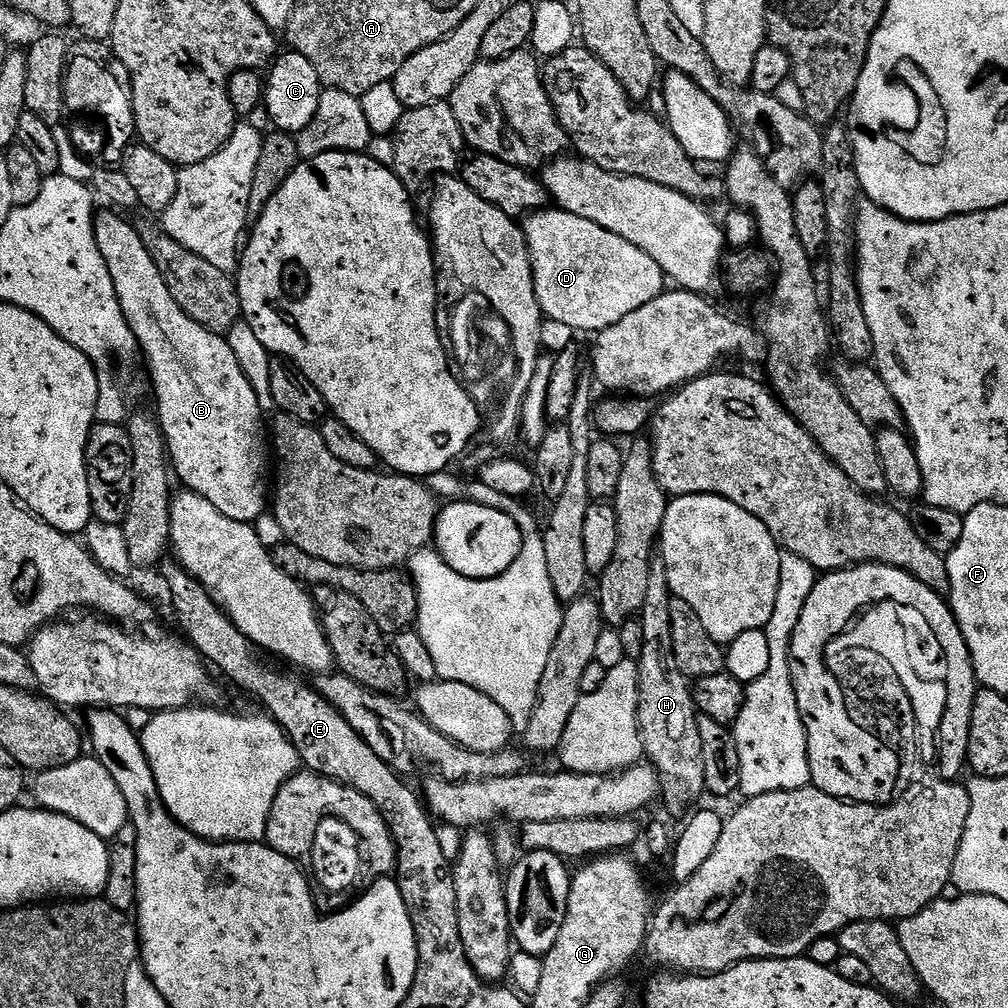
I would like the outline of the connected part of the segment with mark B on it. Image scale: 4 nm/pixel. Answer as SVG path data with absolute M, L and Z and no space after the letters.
M109 211L95 213L96 245L98 250L102 250L102 258L106 258L106 270L110 270L110 278L114 282L114 290L118 294L118 302L122 306L122 314L134 334L139 351L142 356L144 352L144 360L148 363L148 372L152 375L152 388L156 391L154 412L160 421L160 429L164 431L164 440L168 444L168 455L171 467L174 469L175 479L179 483L181 480L184 483L181 485L187 491L198 493L202 498L206 498L206 502L210 502L210 506L222 510L222 514L226 514L226 518L234 518L243 524L252 524L263 514L264 507L267 504L269 507L270 504L270 436L266 431L266 420L264 424L265 409L260 407L258 394L254 390L254 386L250 386L250 378L246 378L246 374L227 339L221 333L206 330L206 326L194 322L194 318L190 318L190 314L186 314L186 310L182 310L182 306L178 306L178 302L174 302L174 294L170 294L170 286L162 278L162 270L158 270L150 250L146 250L146 242L142 242L135 223L131 219L128 221L124 217L127 215L121 214L119 211Z

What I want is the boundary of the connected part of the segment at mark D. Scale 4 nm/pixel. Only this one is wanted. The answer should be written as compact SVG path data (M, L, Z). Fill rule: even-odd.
M549 206L523 217L522 227L532 259L534 290L538 294L540 308L551 323L553 320L564 328L595 334L606 326L614 326L614 322L622 322L626 314L634 314L638 306L646 306L646 302L658 298L665 291L665 274L650 254L626 242L626 238L618 238L618 234L610 234L610 230L602 230L602 226L586 222L586 218L578 218L578 214Z

